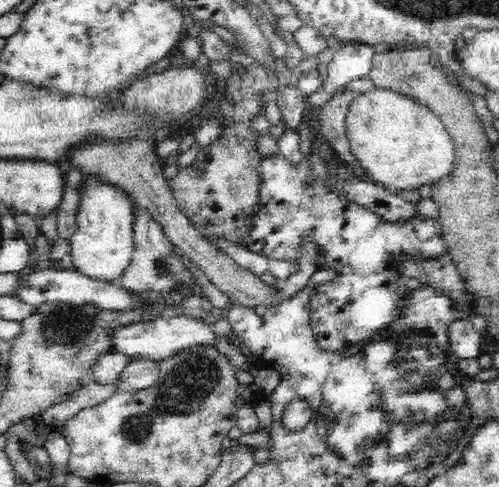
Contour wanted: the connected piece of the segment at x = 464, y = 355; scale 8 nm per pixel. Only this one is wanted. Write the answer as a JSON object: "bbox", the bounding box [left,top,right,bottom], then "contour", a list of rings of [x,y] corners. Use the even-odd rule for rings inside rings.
{"bbox":[448,319,482,360],"contour":[[[456,319],[448,330],[449,346],[457,360],[478,358],[482,348],[480,333],[472,329],[470,319]]]}

